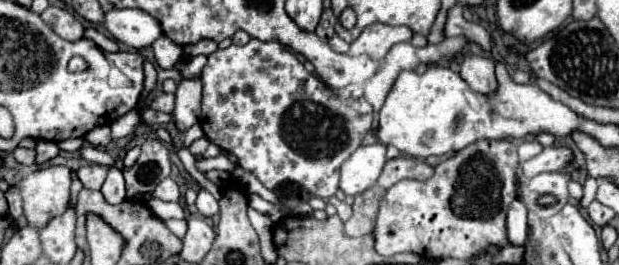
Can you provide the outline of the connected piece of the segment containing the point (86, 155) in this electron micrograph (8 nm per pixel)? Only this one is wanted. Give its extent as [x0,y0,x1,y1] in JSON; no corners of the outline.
[80,146,114,166]

